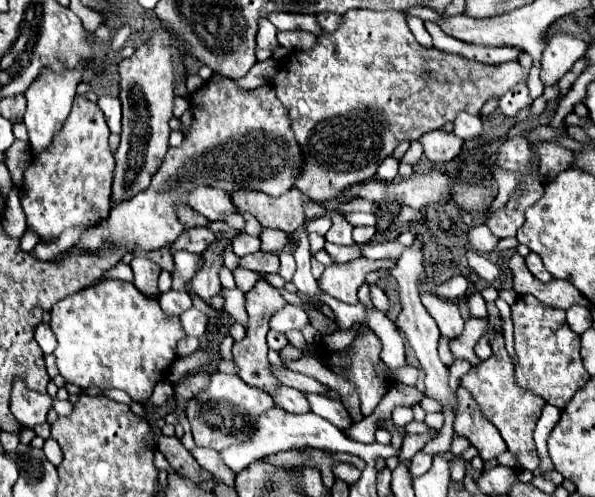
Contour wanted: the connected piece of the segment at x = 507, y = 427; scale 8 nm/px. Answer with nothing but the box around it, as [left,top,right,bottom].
[462,338,546,472]

